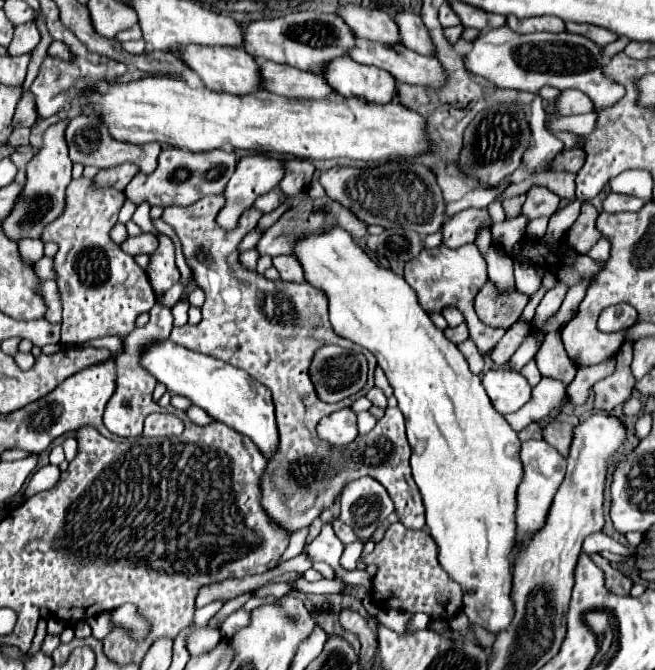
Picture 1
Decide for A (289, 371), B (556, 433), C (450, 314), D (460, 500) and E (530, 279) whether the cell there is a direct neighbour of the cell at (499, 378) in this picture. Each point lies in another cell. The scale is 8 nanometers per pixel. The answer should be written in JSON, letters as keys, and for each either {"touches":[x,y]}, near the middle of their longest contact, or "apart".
{"A":"apart","B":"apart","C":"apart","D":{"touches":[489,398]},"E":"apart"}

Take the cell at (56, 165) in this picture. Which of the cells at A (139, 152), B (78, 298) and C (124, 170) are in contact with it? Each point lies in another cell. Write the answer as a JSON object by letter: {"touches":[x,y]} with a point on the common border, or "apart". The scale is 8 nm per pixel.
{"A":{"touches":[66,142]},"B":{"touches":[61,211]},"C":"apart"}

